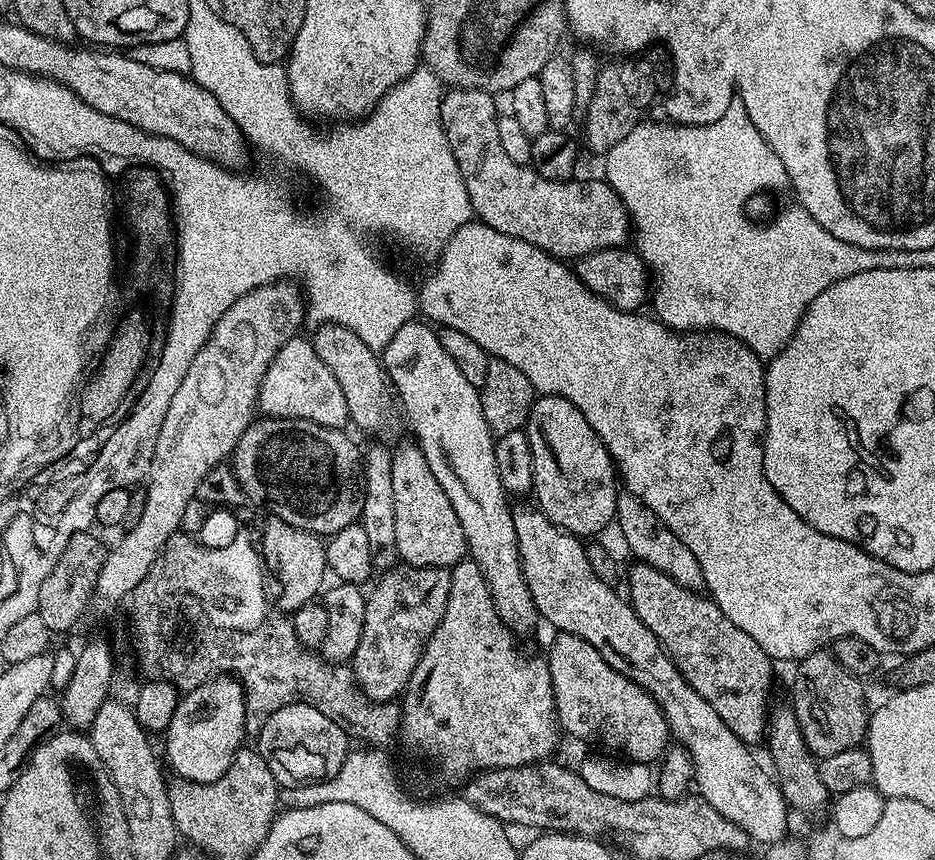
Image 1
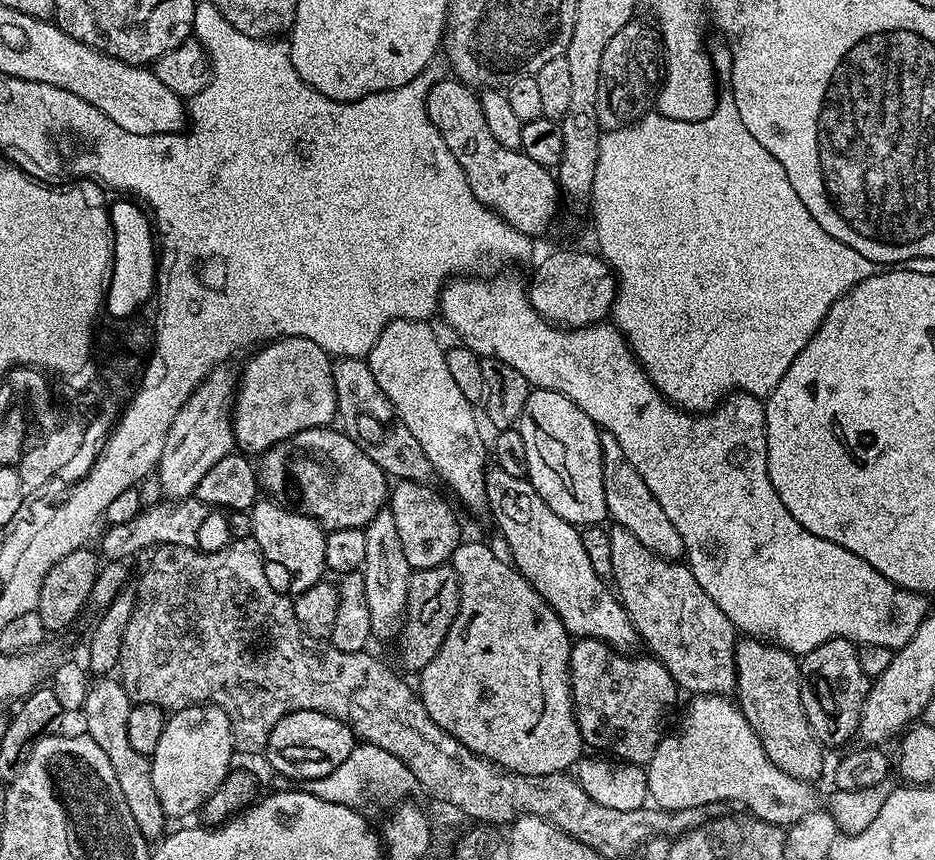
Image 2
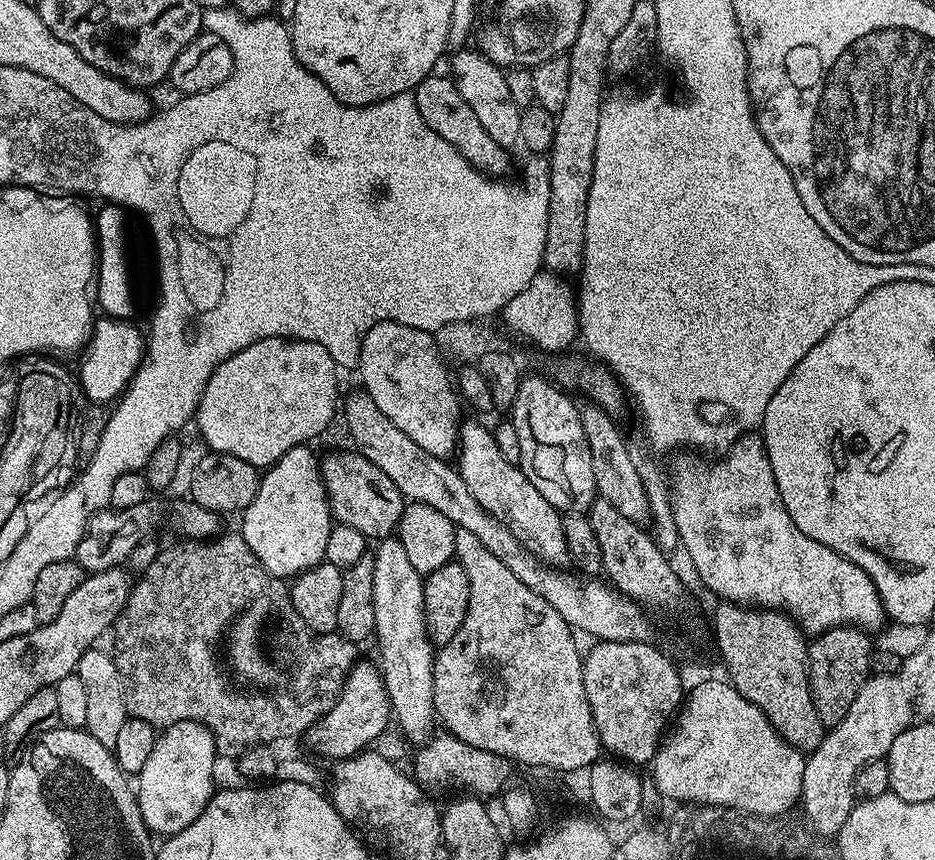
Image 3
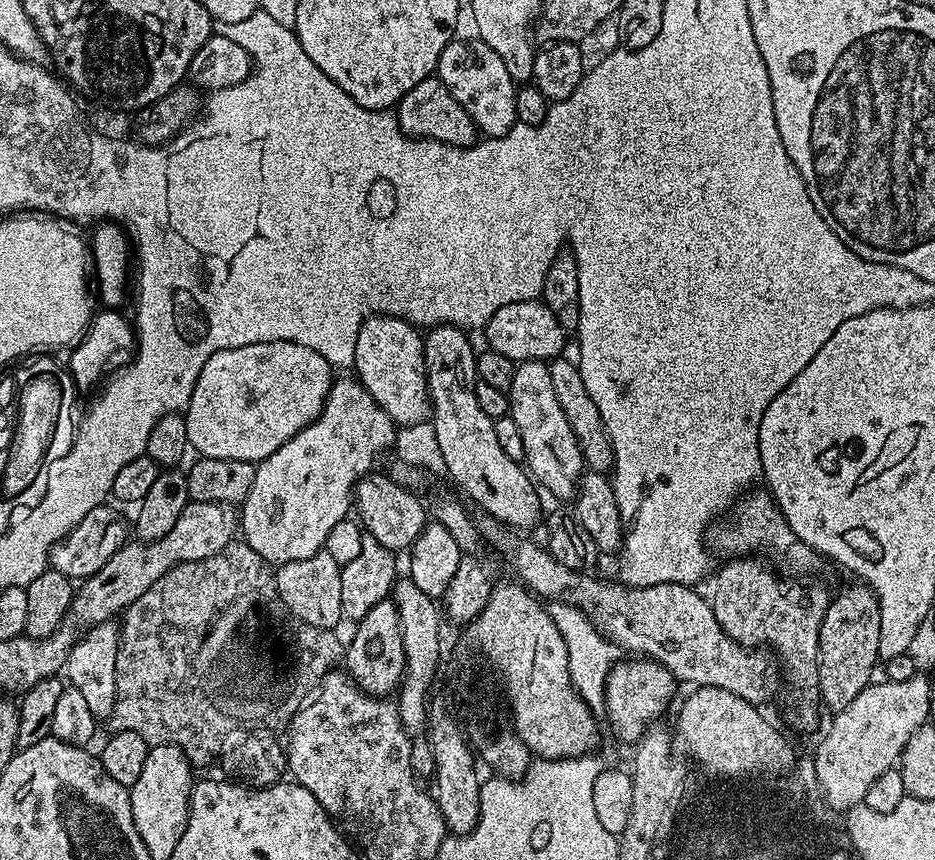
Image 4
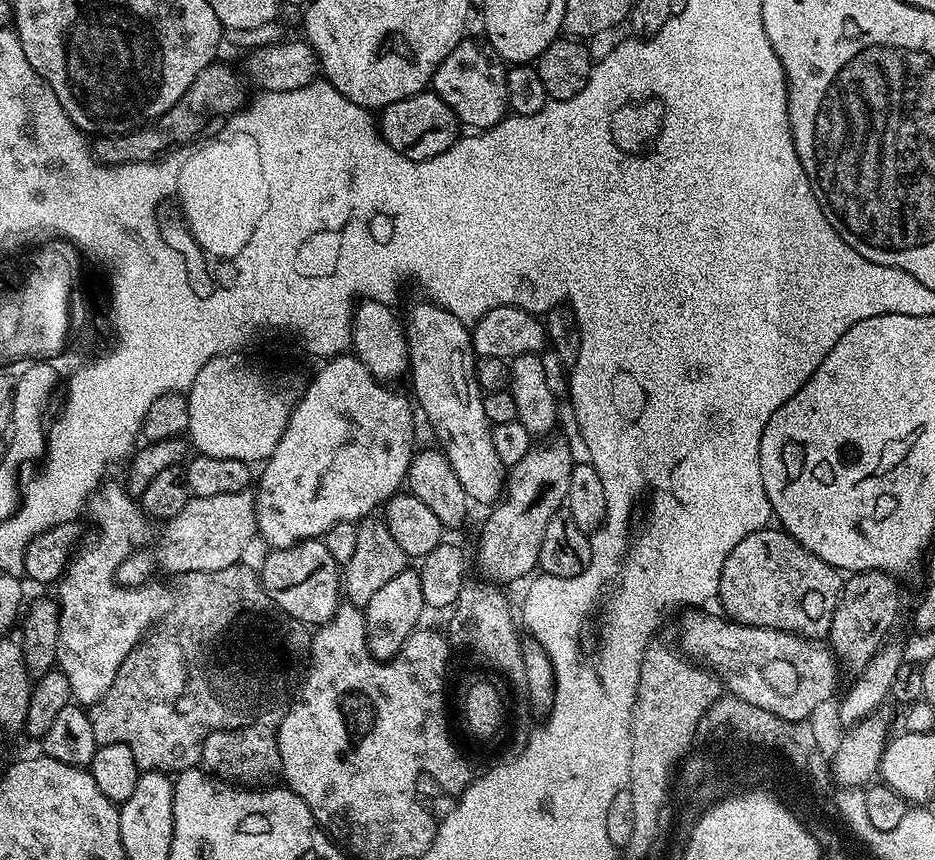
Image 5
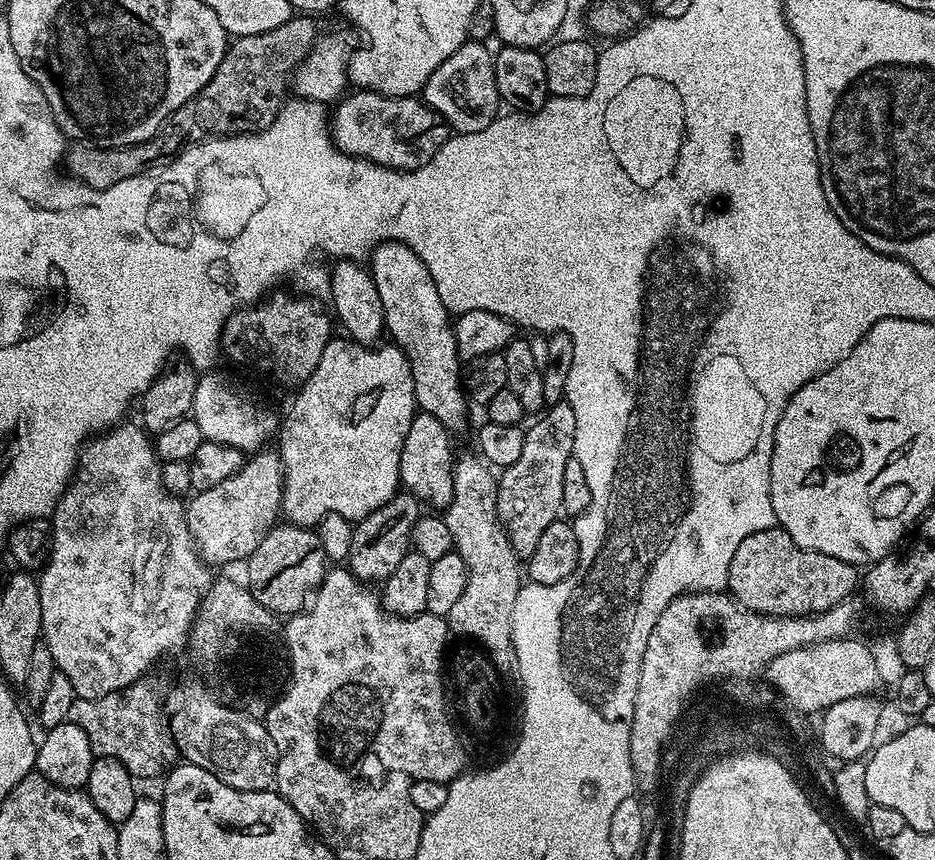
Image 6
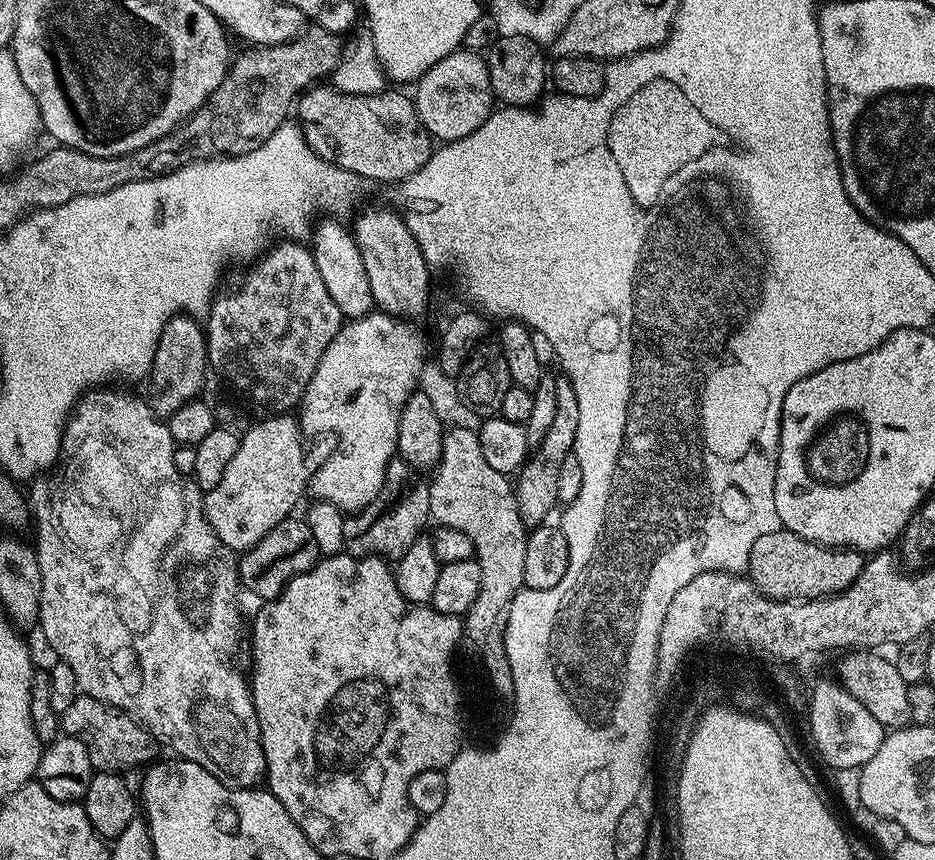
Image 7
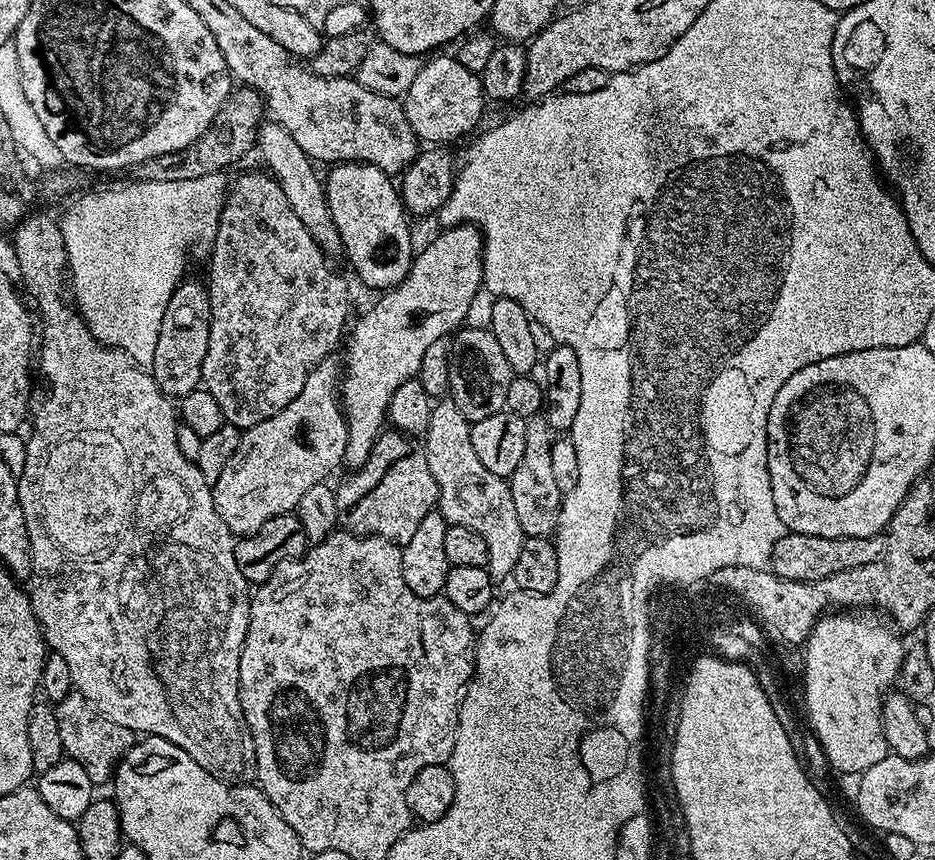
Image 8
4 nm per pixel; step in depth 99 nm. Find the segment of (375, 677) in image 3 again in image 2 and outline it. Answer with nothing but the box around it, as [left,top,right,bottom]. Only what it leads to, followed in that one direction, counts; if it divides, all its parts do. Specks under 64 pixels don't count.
[266,710,357,782]

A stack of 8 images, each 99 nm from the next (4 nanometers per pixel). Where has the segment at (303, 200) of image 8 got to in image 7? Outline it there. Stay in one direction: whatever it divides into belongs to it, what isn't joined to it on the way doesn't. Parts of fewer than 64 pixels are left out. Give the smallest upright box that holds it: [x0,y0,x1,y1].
[310,218,373,320]

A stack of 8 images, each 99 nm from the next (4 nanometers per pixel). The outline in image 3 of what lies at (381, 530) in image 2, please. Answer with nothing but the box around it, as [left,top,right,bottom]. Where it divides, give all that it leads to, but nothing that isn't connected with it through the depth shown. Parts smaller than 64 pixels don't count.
[374,536,436,746]

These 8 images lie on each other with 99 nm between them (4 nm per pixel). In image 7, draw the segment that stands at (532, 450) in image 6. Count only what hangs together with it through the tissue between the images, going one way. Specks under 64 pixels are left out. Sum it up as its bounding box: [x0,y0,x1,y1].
[514,378,578,526]

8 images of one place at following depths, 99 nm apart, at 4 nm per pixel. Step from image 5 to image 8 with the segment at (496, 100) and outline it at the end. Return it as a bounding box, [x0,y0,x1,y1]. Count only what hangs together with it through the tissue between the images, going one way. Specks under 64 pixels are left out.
[402,54,486,146]

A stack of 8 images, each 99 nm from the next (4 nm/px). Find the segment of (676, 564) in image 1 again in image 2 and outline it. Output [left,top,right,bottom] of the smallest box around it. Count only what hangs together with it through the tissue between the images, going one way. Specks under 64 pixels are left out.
[600,431,684,561]

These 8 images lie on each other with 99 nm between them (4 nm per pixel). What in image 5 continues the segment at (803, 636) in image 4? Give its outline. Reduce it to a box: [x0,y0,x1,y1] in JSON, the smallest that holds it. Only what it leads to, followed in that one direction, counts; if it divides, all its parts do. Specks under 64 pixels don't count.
[720,526,844,641]

